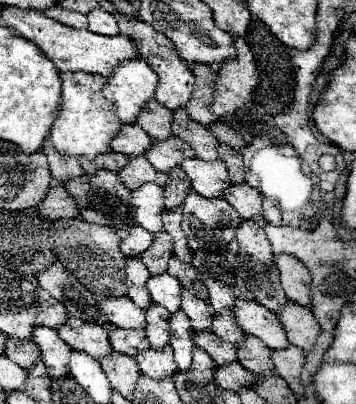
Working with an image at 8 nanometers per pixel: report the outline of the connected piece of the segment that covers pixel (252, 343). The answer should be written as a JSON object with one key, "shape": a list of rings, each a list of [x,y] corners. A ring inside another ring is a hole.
{"shape":[[[244,335],[244,341],[238,345],[238,361],[242,367],[254,375],[272,375],[270,367],[270,349],[254,335]]]}

